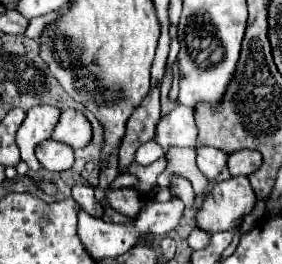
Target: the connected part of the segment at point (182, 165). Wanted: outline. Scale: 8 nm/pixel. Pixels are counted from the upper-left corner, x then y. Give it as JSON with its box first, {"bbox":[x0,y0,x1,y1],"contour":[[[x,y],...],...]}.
{"bbox":[158,149,208,195],"contour":[[[170,149],[170,153],[166,153],[166,161],[168,161],[168,169],[158,176],[158,185],[166,187],[170,183],[170,177],[178,173],[192,181],[196,195],[204,195],[208,183],[206,183],[206,177],[198,173],[196,149]]]}

